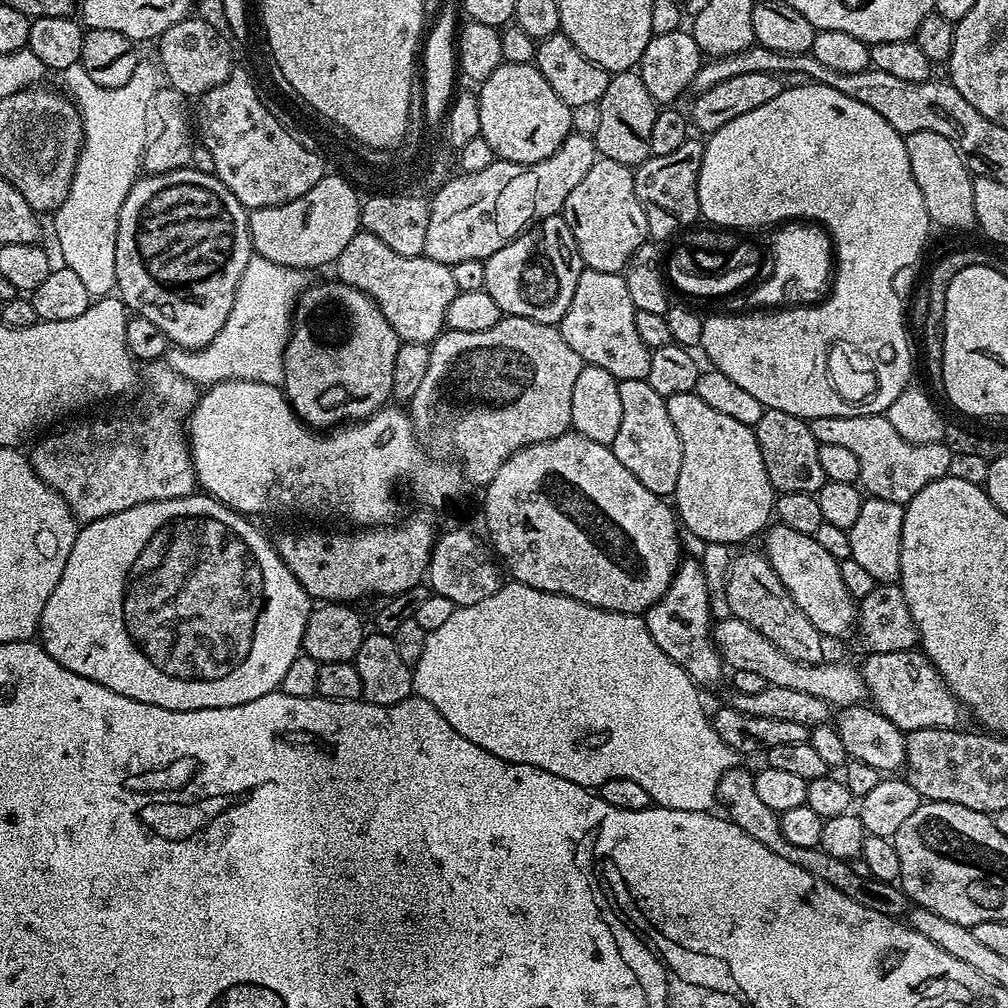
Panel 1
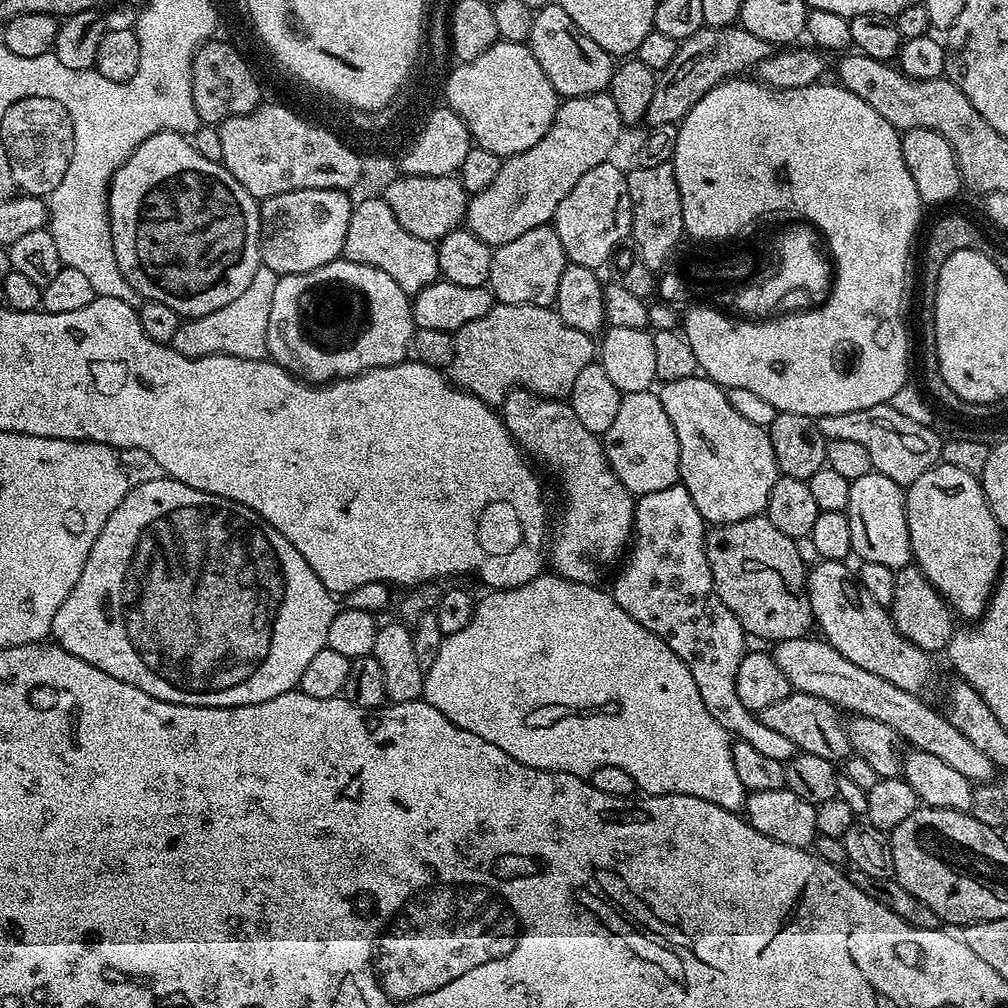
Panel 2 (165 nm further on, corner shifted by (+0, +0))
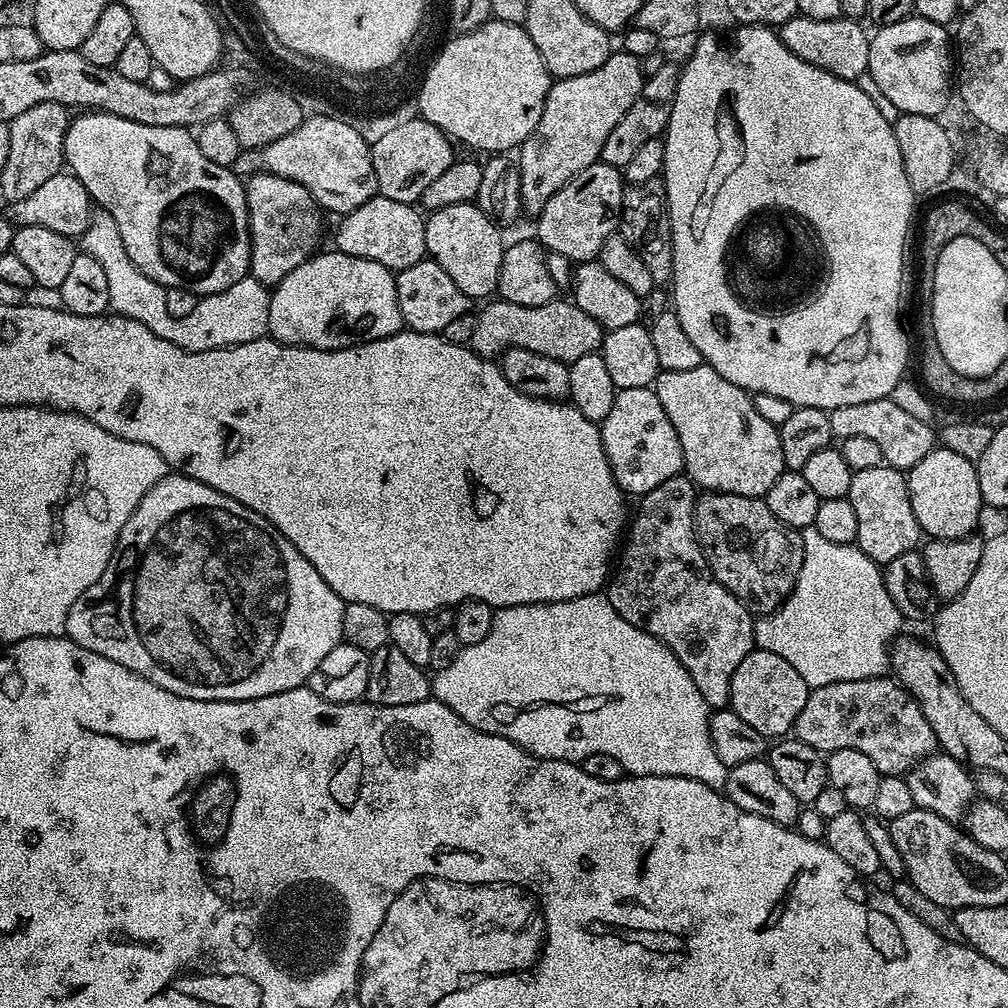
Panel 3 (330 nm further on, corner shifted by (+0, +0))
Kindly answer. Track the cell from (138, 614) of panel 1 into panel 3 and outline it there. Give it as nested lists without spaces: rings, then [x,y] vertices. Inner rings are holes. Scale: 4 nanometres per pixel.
[[[169,474],[163,476],[154,486],[150,486],[150,490],[146,490],[142,502],[138,502],[138,506],[134,510],[134,514],[130,514],[126,526],[122,526],[122,534],[116,540],[114,554],[110,558],[106,570],[102,570],[102,578],[98,578],[98,582],[94,582],[94,586],[90,586],[90,590],[86,590],[86,594],[82,594],[82,598],[78,598],[78,602],[74,602],[74,606],[70,606],[70,614],[66,618],[64,631],[69,640],[78,642],[78,646],[86,646],[86,650],[94,650],[94,654],[102,654],[102,658],[110,658],[110,662],[118,662],[118,666],[126,666],[126,670],[134,670],[142,678],[154,682],[154,686],[162,686],[162,690],[170,690],[174,694],[182,694],[182,698],[253,700],[254,698],[266,698],[270,694],[282,694],[286,690],[294,690],[307,685],[310,674],[314,674],[314,670],[318,670],[318,662],[322,662],[322,658],[326,658],[326,654],[330,654],[330,650],[334,650],[334,646],[338,646],[344,639],[342,634],[344,606],[345,601],[341,600],[338,594],[334,594],[334,590],[330,590],[330,586],[326,586],[322,574],[318,574],[318,570],[314,570],[314,566],[310,566],[310,562],[306,562],[306,558],[302,558],[300,551],[271,522],[266,518],[262,518],[262,514],[254,514],[254,510],[242,506],[242,502],[238,502],[234,498],[226,498],[226,494],[222,494],[194,478],[183,474]]]

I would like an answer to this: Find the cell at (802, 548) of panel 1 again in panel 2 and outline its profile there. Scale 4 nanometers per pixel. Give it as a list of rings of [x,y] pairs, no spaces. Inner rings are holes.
[[[820,560],[807,569],[806,591],[815,627],[818,630],[820,627],[819,635],[838,650],[842,658],[854,662],[854,666],[862,666],[862,670],[870,670],[870,674],[894,682],[901,690],[923,693],[923,688],[932,684],[933,657],[898,634],[891,611],[866,594],[848,566],[843,560]]]

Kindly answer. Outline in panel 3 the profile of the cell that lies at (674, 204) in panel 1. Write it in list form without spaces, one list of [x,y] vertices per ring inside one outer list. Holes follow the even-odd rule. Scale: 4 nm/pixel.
[[[657,178],[641,184],[628,184],[624,189],[624,201],[620,211],[620,227],[618,229],[634,246],[638,258],[650,269],[650,278],[654,278],[657,286],[667,285],[672,279],[672,227],[668,213],[668,199],[663,179]]]

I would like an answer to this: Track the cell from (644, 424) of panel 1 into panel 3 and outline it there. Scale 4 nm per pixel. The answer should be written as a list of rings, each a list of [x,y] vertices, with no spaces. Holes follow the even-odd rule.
[[[651,387],[617,391],[610,414],[600,424],[600,437],[620,491],[629,497],[645,496],[654,486],[662,486],[662,482],[684,472],[678,430],[666,418],[666,410],[662,410],[662,402]]]

